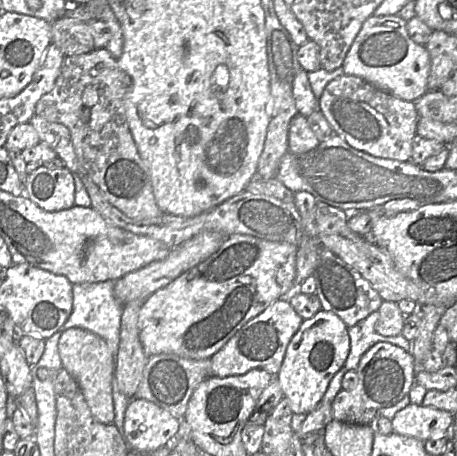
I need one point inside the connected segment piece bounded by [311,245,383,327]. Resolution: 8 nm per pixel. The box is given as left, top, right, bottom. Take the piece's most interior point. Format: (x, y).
(342, 290)

